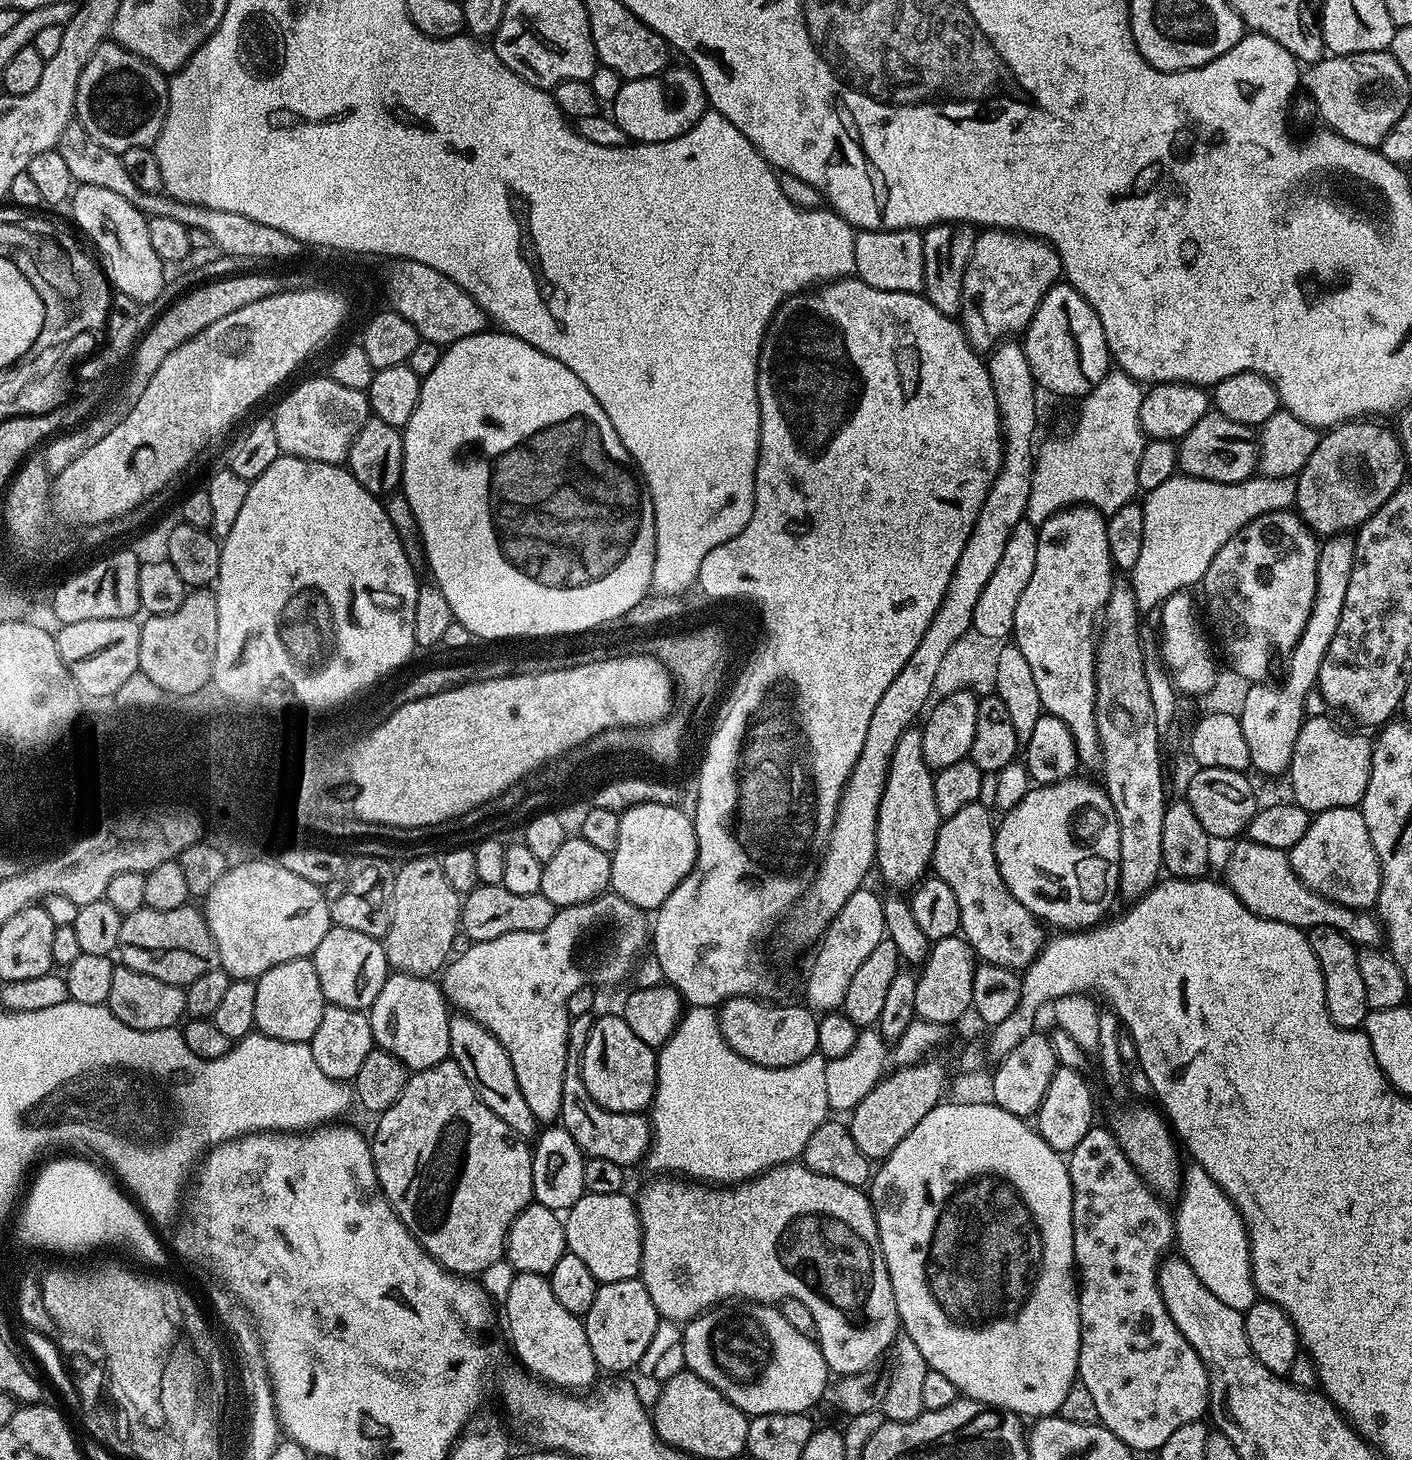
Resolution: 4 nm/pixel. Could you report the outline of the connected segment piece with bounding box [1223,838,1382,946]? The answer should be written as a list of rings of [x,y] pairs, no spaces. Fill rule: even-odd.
[[[1247,838],[1233,843],[1231,848],[1232,853],[1228,856],[1223,879],[1229,890],[1240,899],[1242,906],[1246,906],[1246,910],[1250,910],[1255,916],[1301,930],[1330,926],[1357,946],[1376,946],[1381,943],[1382,925],[1371,911],[1347,908],[1310,890],[1310,886],[1303,884],[1298,874],[1294,874],[1285,849],[1262,846]]]

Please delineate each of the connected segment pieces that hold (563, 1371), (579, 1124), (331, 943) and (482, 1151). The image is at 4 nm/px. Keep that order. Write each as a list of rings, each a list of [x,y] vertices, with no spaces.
[[[515,1273],[502,1308],[508,1319],[512,1348],[524,1363],[525,1373],[556,1390],[588,1390],[597,1383],[596,1359],[590,1350],[590,1342],[586,1342],[584,1321],[559,1304],[546,1276]]]
[[[591,1015],[574,1016],[571,1017],[568,1026],[568,1057],[566,1058],[566,1078],[562,1078],[562,1110],[559,1123],[568,1131],[570,1138],[574,1138],[574,1142],[578,1142],[585,1157],[606,1158],[610,1162],[618,1162],[618,1166],[628,1170],[631,1169],[631,1164],[636,1164],[639,1160],[641,1163],[647,1157],[648,1148],[652,1144],[652,1125],[647,1115],[639,1112],[611,1112],[598,1106],[598,1102],[594,1102],[594,1098],[590,1098],[590,1094],[586,1090],[586,1082],[582,1082],[580,1059],[582,1050],[586,1046],[588,1031],[592,1028],[592,1022]]]
[[[333,926],[326,938],[318,942],[310,959],[317,970],[322,994],[327,1003],[343,1008],[371,1009],[374,998],[378,998],[378,990],[382,990],[386,978],[390,975],[383,943],[375,936],[358,934],[358,930]]]
[[[449,1058],[438,1062],[438,1066],[430,1066],[421,1072],[412,1072],[406,1082],[406,1090],[402,1090],[402,1094],[398,1094],[398,1102],[394,1102],[394,1106],[390,1106],[390,1110],[379,1113],[377,1120],[380,1121],[376,1124],[376,1133],[371,1133],[370,1143],[378,1182],[386,1194],[390,1206],[398,1214],[398,1218],[408,1227],[410,1234],[414,1234],[414,1238],[419,1244],[443,1268],[465,1278],[475,1277],[486,1270],[488,1266],[493,1265],[494,1262],[504,1259],[506,1238],[514,1218],[518,1218],[521,1210],[533,1203],[532,1150],[529,1141],[522,1139],[518,1134],[514,1134],[514,1130],[510,1130],[510,1126],[506,1126],[506,1122],[502,1122],[502,1118],[498,1118],[498,1114],[494,1114],[494,1110],[490,1110],[490,1106],[486,1106],[486,1102],[482,1102],[482,1098],[478,1098],[474,1086],[470,1086],[466,1074],[462,1074],[462,1066],[458,1066],[456,1060]]]

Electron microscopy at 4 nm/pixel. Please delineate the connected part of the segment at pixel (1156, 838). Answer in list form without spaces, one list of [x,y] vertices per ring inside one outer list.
[[[1113,587],[1108,604],[1102,613],[1102,631],[1096,645],[1096,725],[1100,739],[1103,787],[1114,806],[1118,818],[1118,850],[1120,851],[1120,886],[1118,896],[1121,901],[1135,902],[1158,883],[1162,876],[1162,818],[1166,807],[1164,800],[1164,780],[1166,772],[1160,769],[1160,742],[1162,736],[1155,725],[1153,703],[1143,669],[1142,650],[1139,649],[1139,628],[1142,623],[1141,609],[1136,606],[1136,595],[1131,587]]]

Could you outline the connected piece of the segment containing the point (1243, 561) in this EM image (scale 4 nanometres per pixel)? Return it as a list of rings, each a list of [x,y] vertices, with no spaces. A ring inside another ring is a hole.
[[[1281,510],[1278,512],[1267,512],[1266,515],[1260,516],[1256,520],[1252,520],[1247,526],[1245,526],[1245,528],[1235,532],[1232,535],[1232,537],[1230,537],[1230,539],[1226,542],[1226,546],[1222,546],[1222,550],[1220,550],[1218,552],[1218,554],[1216,554],[1214,556],[1214,562],[1210,562],[1210,566],[1208,567],[1208,569],[1206,570],[1206,574],[1204,575],[1204,579],[1202,581],[1202,589],[1204,588],[1204,600],[1206,603],[1208,603],[1208,616],[1210,619],[1212,619],[1212,628],[1213,629],[1211,628],[1211,631],[1214,633],[1214,636],[1215,636],[1214,631],[1216,631],[1217,637],[1215,636],[1215,639],[1218,641],[1219,651],[1222,653],[1222,656],[1223,656],[1222,651],[1224,651],[1224,656],[1226,659],[1228,659],[1229,669],[1231,669],[1231,671],[1233,673],[1237,672],[1238,670],[1242,670],[1242,634],[1244,634],[1244,632],[1246,632],[1246,630],[1248,630],[1248,632],[1252,632],[1252,636],[1254,636],[1254,640],[1252,640],[1252,642],[1250,642],[1250,644],[1248,644],[1248,646],[1252,646],[1252,648],[1256,648],[1256,652],[1258,652],[1258,654],[1260,654],[1260,658],[1262,658],[1262,652],[1264,652],[1264,658],[1266,658],[1266,660],[1268,660],[1268,652],[1270,652],[1270,650],[1272,650],[1272,646],[1276,646],[1276,644],[1278,644],[1278,642],[1280,642],[1280,640],[1286,640],[1286,642],[1295,642],[1295,643],[1298,642],[1298,638],[1302,634],[1302,630],[1306,630],[1306,618],[1310,618],[1310,610],[1314,606],[1314,594],[1316,593],[1316,579],[1318,578],[1318,554],[1320,553],[1320,546],[1321,546],[1321,541],[1318,539],[1317,534],[1315,532],[1313,532],[1311,530],[1311,528],[1309,528],[1304,523],[1304,521],[1302,521],[1300,516],[1297,515],[1297,513],[1295,511]]]

